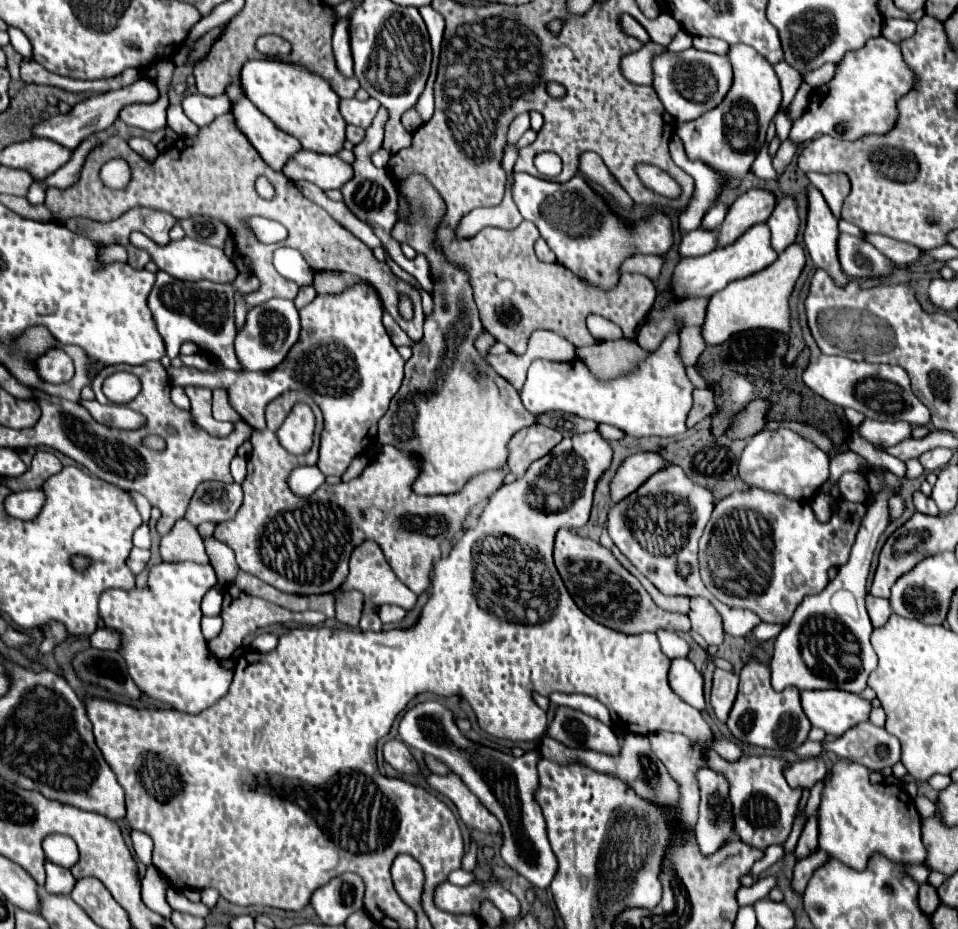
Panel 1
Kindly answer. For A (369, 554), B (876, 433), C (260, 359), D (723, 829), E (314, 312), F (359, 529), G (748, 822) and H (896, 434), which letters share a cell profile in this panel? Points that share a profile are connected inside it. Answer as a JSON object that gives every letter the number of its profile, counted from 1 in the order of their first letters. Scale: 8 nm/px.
{"A":1,"B":2,"C":3,"D":4,"E":5,"F":6,"G":7,"H":2}

